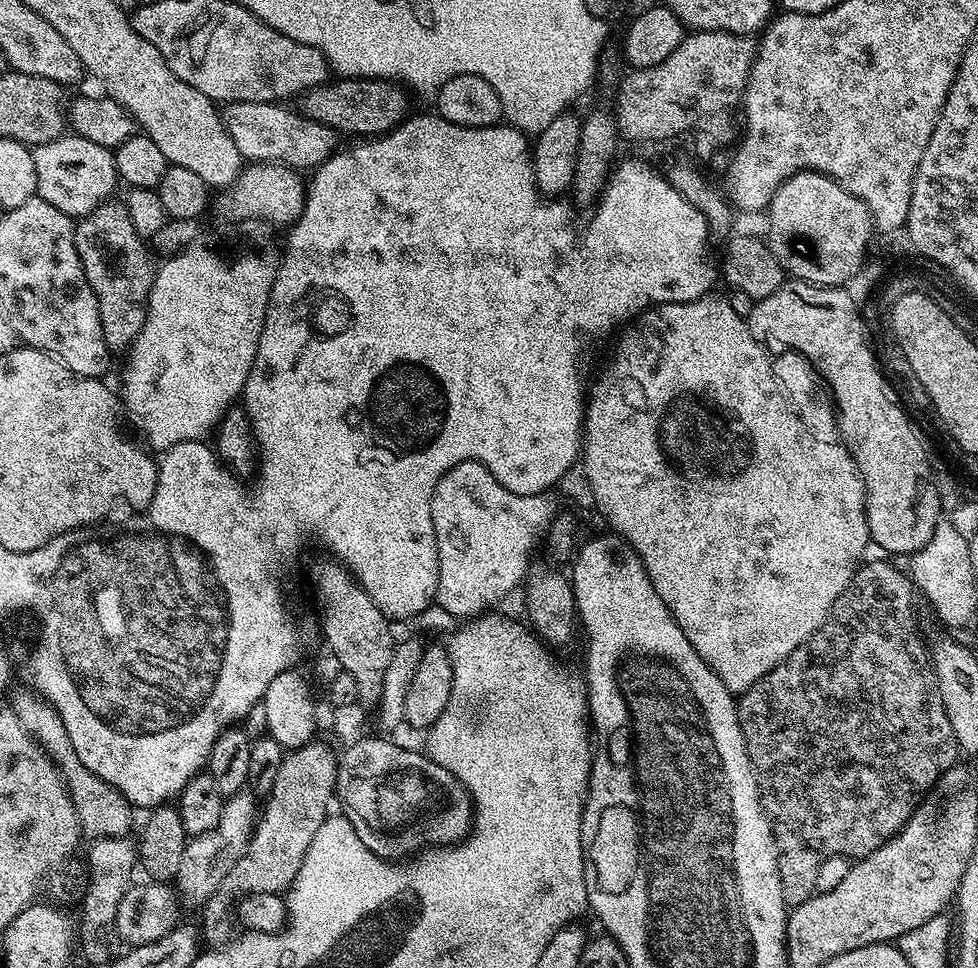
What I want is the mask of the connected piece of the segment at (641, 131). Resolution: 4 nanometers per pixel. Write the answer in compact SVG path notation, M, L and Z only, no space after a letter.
M693 31L685 35L680 45L658 66L632 70L619 81L616 92L616 131L628 140L668 140L691 128L709 128L713 137L720 136L732 124L732 111L741 107L748 71L756 60L757 45L753 37L739 32Z

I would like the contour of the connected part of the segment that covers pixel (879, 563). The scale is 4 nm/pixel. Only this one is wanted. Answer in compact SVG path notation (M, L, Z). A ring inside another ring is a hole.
M870 560L861 563L857 568L854 578L829 610L823 626L805 644L798 646L784 661L774 666L774 670L770 670L761 680L754 682L754 686L747 688L738 700L740 729L744 735L744 744L748 748L752 771L756 773L756 783L760 786L760 805L764 807L764 814L772 826L782 894L784 903L788 906L806 902L809 896L813 895L815 872L823 860L831 856L869 856L874 850L881 848L911 818L922 794L927 793L928 789L957 763L956 735L942 706L942 694L938 694L938 682L929 649L924 649L924 640L919 636L920 628L916 625L917 589L912 580L904 572L903 576L894 565L887 564L884 560Z

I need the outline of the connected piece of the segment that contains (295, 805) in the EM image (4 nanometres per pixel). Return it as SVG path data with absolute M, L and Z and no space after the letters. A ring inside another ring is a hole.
M309 742L289 751L282 766L278 766L272 788L266 793L265 800L268 801L265 804L263 801L262 811L253 827L248 851L238 858L238 862L234 862L220 889L202 909L202 940L205 945L223 946L229 943L233 935L233 908L237 898L263 892L280 894L291 888L302 866L302 858L306 858L306 850L310 850L310 842L314 842L314 834L318 834L322 822L330 815L328 803L333 803L336 790L336 760L316 743Z

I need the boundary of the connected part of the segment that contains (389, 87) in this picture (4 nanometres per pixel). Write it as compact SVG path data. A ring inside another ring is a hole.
M336 78L303 93L298 100L298 111L308 120L335 128L337 133L353 132L356 138L375 138L391 132L397 124L404 123L410 112L407 95L409 93L396 82L371 78Z

